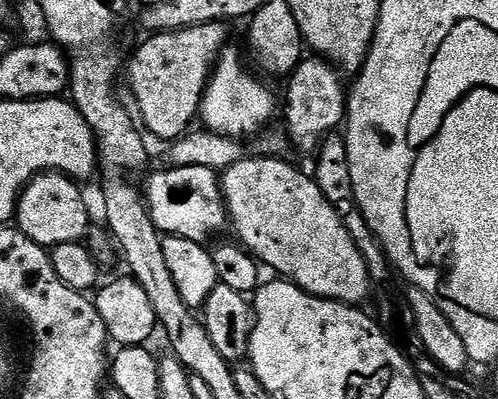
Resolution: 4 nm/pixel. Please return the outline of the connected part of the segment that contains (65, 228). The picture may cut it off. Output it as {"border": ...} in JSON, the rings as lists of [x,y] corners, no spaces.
{"border":[[[43,173],[35,175],[25,189],[22,190],[22,196],[18,198],[18,210],[16,212],[16,226],[32,241],[36,241],[41,247],[52,249],[56,245],[65,243],[77,243],[87,238],[86,230],[92,227],[88,211],[84,207],[81,197],[82,188],[70,176],[61,173]]]}

